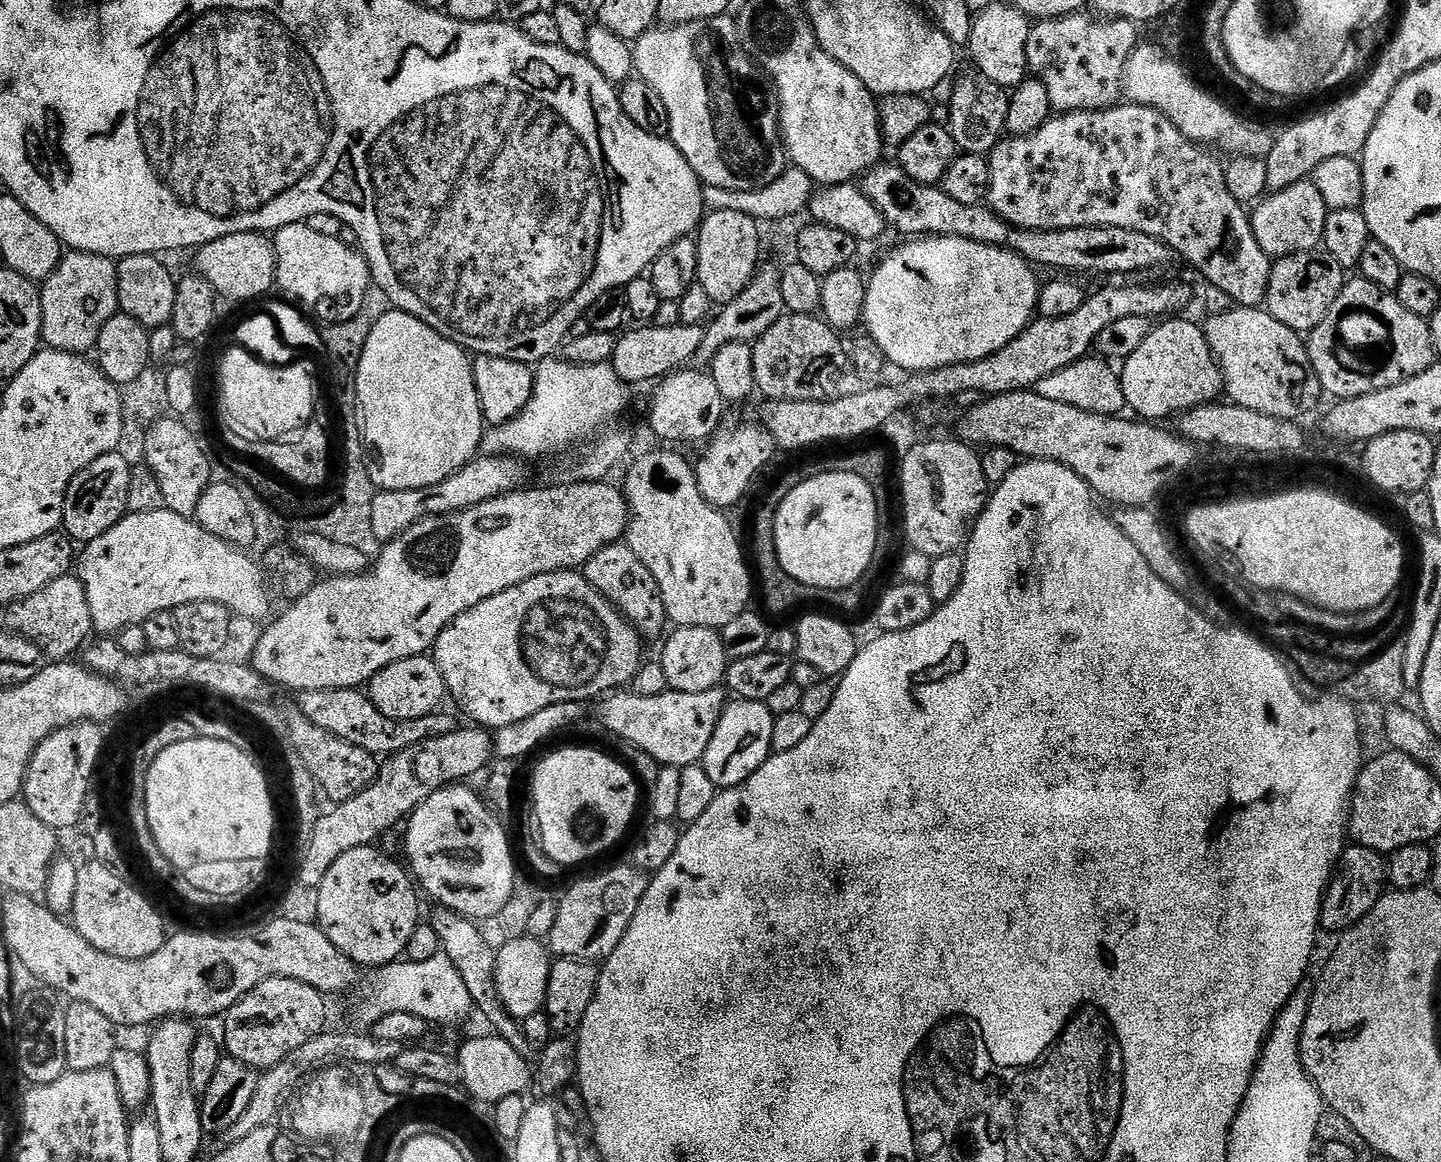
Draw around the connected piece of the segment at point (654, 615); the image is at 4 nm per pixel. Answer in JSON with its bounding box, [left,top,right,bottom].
[582,543,666,625]

